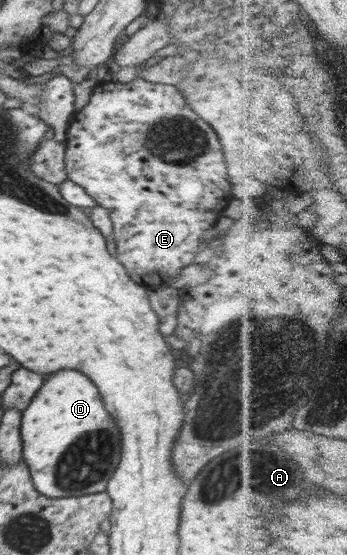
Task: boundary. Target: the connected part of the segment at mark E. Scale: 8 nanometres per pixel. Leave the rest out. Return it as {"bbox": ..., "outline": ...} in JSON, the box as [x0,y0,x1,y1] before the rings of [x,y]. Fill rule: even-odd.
{"bbox":[65,77,243,289],"outline":[[[138,77],[130,82],[105,82],[99,83],[93,89],[92,95],[86,107],[82,107],[78,113],[76,112],[68,124],[65,145],[65,171],[66,175],[74,183],[81,185],[86,193],[102,207],[108,209],[111,222],[113,223],[113,236],[116,240],[117,255],[120,255],[120,263],[126,267],[126,271],[130,273],[130,277],[141,286],[148,289],[156,289],[162,285],[170,285],[173,282],[177,271],[192,263],[192,255],[198,251],[200,247],[200,237],[204,235],[204,231],[208,229],[208,225],[212,227],[216,223],[216,219],[220,219],[220,215],[224,215],[224,207],[232,207],[235,209],[241,199],[243,193],[240,186],[231,180],[226,173],[226,161],[224,160],[224,150],[220,147],[220,142],[216,133],[212,131],[212,127],[200,118],[189,106],[188,100],[185,98],[184,89],[164,83],[150,82],[142,77]]]}

